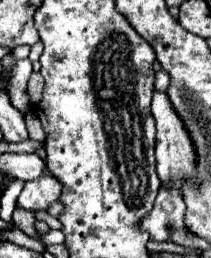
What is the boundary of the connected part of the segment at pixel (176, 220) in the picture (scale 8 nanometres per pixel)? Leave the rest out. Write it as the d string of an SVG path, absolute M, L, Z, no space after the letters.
M162 186L154 200L154 208L140 220L140 226L150 232L152 240L168 242L172 228L184 226L184 200L180 190Z

